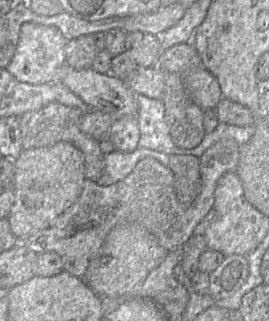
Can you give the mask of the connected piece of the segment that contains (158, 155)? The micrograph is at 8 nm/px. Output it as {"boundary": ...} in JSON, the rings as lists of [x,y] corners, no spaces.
{"boundary":[[[137,148],[135,151],[128,153],[116,150],[104,155],[104,171],[97,181],[101,186],[113,185],[125,179],[136,165],[145,158],[153,158],[165,166],[168,166],[170,162],[168,154],[145,148]]]}

